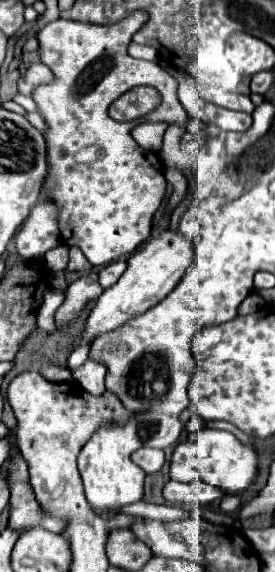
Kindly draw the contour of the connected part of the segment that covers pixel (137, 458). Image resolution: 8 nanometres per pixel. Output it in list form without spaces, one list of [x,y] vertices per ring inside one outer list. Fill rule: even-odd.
[[[140,448],[132,454],[132,460],[146,472],[146,474],[152,474],[152,472],[158,472],[164,464],[164,452],[162,450],[156,450],[156,448]]]

